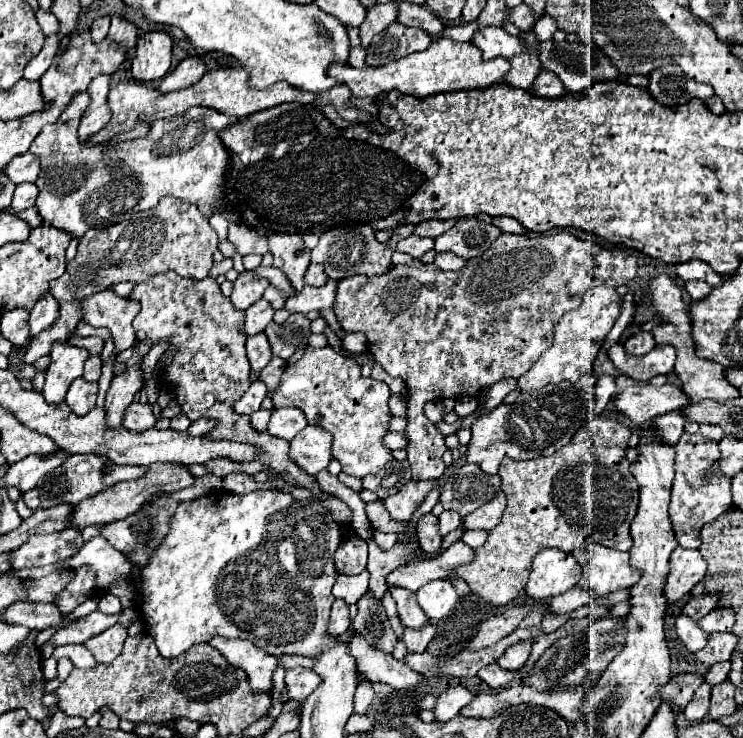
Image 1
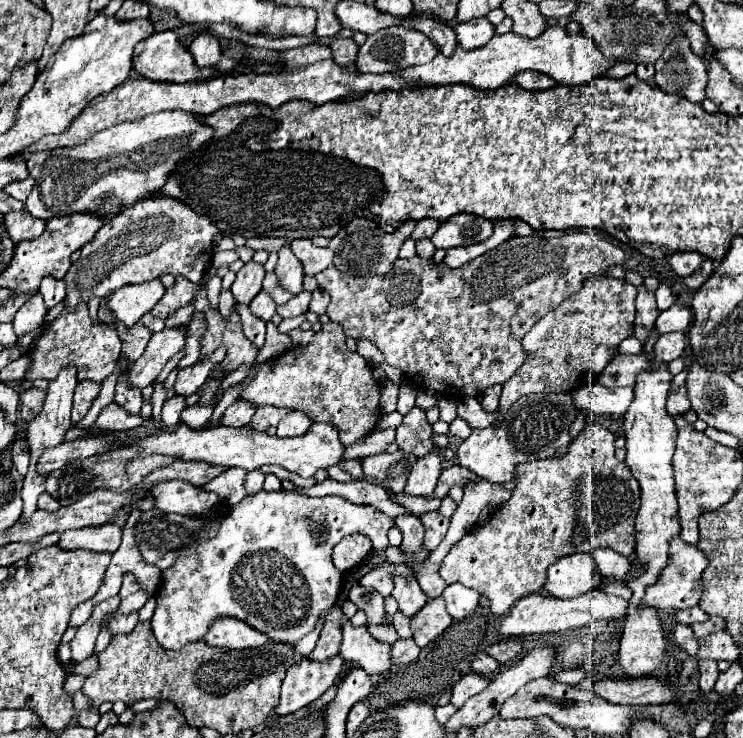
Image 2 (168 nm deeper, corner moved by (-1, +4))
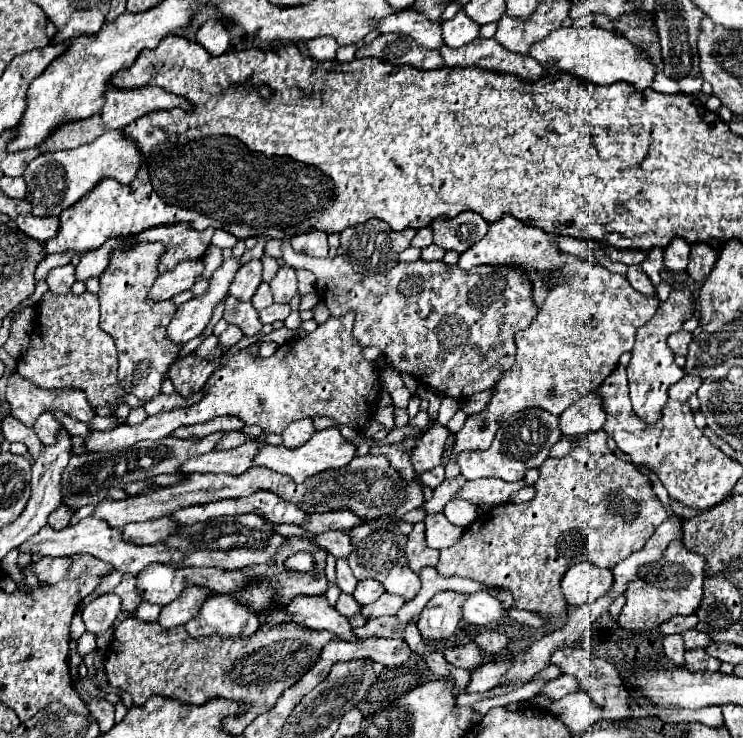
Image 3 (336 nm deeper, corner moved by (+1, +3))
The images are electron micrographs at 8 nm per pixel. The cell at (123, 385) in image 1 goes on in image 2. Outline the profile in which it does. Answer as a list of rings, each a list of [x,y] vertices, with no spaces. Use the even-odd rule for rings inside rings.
[[[164,328],[162,332],[156,332],[148,346],[146,346],[146,352],[144,356],[140,358],[140,362],[132,364],[130,370],[128,370],[128,378],[134,386],[140,386],[140,388],[146,388],[150,386],[158,374],[162,372],[164,364],[184,348],[184,342],[186,342],[186,328]]]

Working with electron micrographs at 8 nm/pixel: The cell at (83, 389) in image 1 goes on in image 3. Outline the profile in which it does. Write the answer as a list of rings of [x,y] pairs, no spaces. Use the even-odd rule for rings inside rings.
[[[14,375],[14,377],[8,377],[8,387],[6,387],[6,401],[10,403],[10,409],[12,409],[12,415],[16,419],[20,419],[24,425],[32,427],[34,421],[38,419],[38,415],[42,411],[52,411],[52,409],[58,409],[58,411],[64,411],[66,415],[70,415],[72,419],[78,419],[82,423],[88,423],[92,417],[94,417],[94,409],[92,405],[86,401],[86,393],[80,391],[80,389],[40,389],[40,387],[34,387],[34,383],[28,383],[24,377],[20,375]]]

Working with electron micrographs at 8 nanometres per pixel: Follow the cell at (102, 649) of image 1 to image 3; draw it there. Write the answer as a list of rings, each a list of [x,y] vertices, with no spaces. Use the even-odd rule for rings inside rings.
[[[124,575],[120,585],[114,589],[114,593],[122,599],[122,611],[126,611],[130,617],[136,613],[138,605],[140,605],[140,597],[136,591],[136,579],[134,575]]]

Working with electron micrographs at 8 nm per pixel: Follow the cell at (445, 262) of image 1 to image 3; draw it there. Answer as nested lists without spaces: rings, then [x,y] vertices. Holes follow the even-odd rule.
[[[504,215],[500,221],[492,223],[486,237],[474,243],[474,247],[464,251],[458,259],[458,265],[462,269],[470,269],[470,267],[484,265],[484,263],[522,267],[534,283],[534,301],[540,307],[540,311],[528,329],[518,331],[516,365],[510,371],[506,371],[504,377],[492,389],[494,397],[488,403],[488,407],[478,415],[470,415],[462,431],[456,433],[456,443],[452,449],[452,463],[446,465],[446,479],[454,479],[460,475],[460,467],[456,463],[458,453],[468,451],[468,449],[488,449],[494,441],[498,427],[512,413],[526,409],[526,407],[542,407],[550,413],[562,413],[570,403],[598,389],[602,381],[618,367],[620,355],[634,347],[636,331],[650,321],[650,317],[656,313],[660,305],[656,297],[646,297],[638,293],[624,275],[612,273],[594,261],[584,261],[580,257],[558,251],[558,247],[552,243],[548,233],[536,227],[528,227],[520,219],[514,219],[512,215]]]

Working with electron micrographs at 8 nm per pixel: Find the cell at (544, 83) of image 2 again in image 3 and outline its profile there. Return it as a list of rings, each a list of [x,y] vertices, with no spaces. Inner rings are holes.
[[[493,38],[474,39],[474,43],[468,43],[460,49],[444,45],[438,51],[444,57],[446,67],[480,67],[496,73],[516,75],[526,83],[538,81],[544,75],[544,69],[536,59],[506,51]]]

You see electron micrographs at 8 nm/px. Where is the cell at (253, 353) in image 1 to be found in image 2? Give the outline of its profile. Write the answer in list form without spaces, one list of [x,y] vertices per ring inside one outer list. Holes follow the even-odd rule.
[[[236,304],[236,312],[238,312],[238,316],[240,316],[240,322],[242,322],[242,328],[244,328],[246,338],[248,338],[256,348],[260,348],[260,346],[264,344],[266,322],[260,320],[260,318],[256,318],[246,304]]]

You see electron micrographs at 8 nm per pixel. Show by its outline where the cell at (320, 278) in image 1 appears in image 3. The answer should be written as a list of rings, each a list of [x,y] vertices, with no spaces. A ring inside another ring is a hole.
[[[308,231],[290,239],[296,253],[306,253],[310,257],[328,257],[328,243],[324,231]]]

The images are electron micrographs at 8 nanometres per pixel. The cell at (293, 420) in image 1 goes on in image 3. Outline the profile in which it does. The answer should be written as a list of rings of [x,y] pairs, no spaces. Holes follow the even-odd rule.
[[[296,419],[282,433],[282,441],[286,447],[300,447],[302,443],[306,443],[312,437],[314,431],[316,429],[312,425],[312,419]]]

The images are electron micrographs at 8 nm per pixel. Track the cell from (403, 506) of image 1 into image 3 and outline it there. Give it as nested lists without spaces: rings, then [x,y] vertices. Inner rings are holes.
[[[432,425],[418,441],[418,447],[412,451],[412,465],[416,471],[416,479],[434,467],[440,465],[442,453],[444,453],[444,443],[448,437],[448,429],[442,425]]]

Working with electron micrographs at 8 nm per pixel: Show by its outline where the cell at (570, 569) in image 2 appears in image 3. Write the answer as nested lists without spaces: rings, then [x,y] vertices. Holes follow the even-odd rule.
[[[582,561],[576,565],[570,565],[570,569],[564,573],[560,581],[564,599],[580,607],[584,603],[594,603],[594,599],[606,595],[612,587],[612,571],[600,569],[590,561]]]

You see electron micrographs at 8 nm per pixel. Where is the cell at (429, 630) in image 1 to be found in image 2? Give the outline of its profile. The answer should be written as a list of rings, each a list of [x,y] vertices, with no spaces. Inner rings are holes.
[[[444,598],[430,600],[416,616],[412,616],[414,640],[420,648],[428,646],[436,636],[440,636],[452,624],[452,616],[446,612]]]

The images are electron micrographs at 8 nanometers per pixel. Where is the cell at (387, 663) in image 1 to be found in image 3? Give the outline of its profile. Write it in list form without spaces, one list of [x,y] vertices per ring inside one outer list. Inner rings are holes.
[[[296,597],[290,605],[288,605],[290,613],[294,615],[294,623],[300,623],[308,629],[316,629],[316,631],[330,631],[332,635],[336,635],[342,641],[360,641],[354,639],[354,631],[348,623],[346,617],[342,617],[334,607],[328,605],[326,597]]]

